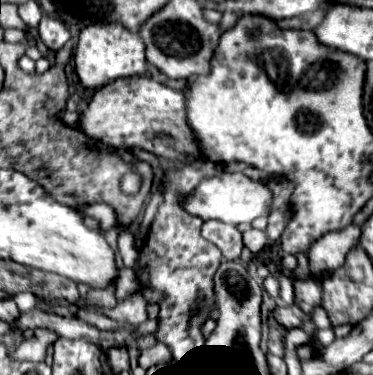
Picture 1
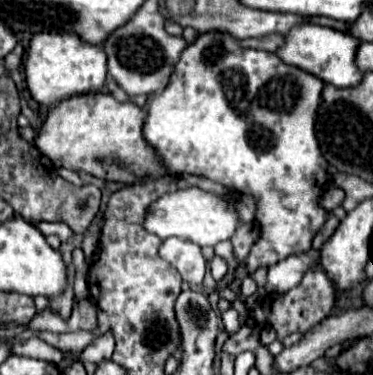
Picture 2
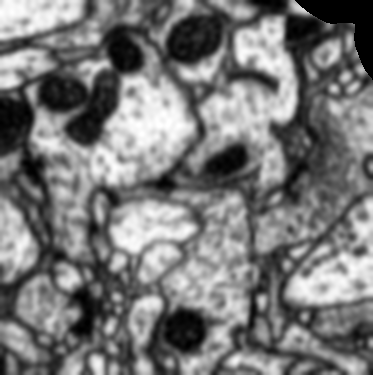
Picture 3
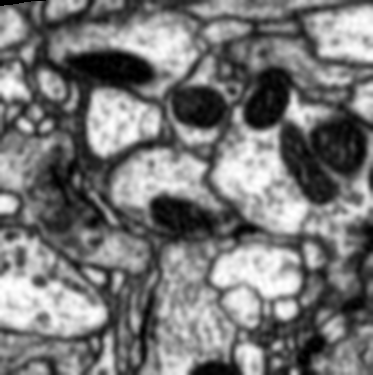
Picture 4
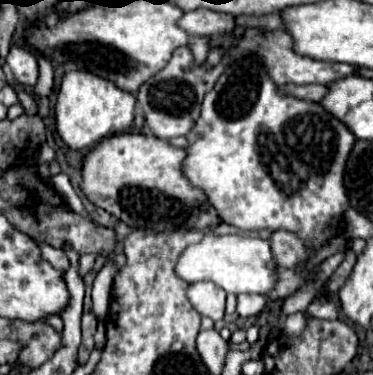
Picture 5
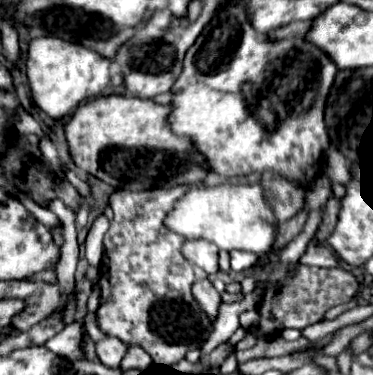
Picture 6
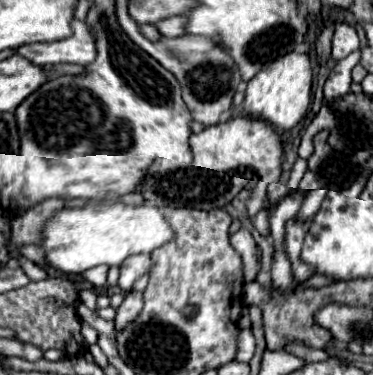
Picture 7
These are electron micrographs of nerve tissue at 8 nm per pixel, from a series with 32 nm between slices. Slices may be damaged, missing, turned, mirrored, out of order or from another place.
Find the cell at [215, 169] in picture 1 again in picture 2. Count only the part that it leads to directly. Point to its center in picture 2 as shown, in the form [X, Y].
[134, 291]

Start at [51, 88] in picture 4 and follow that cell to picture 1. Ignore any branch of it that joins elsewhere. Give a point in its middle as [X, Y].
[54, 33]

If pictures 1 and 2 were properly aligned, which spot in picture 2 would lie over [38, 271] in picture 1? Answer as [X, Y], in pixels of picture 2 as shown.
[2, 294]

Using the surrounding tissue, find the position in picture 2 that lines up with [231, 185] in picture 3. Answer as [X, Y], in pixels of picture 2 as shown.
[120, 187]

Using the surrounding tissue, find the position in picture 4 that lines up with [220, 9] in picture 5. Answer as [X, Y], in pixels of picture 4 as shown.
[244, 18]

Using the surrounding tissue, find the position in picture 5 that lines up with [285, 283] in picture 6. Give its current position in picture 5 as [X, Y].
[289, 336]

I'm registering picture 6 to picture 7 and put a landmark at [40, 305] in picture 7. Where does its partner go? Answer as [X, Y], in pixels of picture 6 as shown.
[296, 287]

